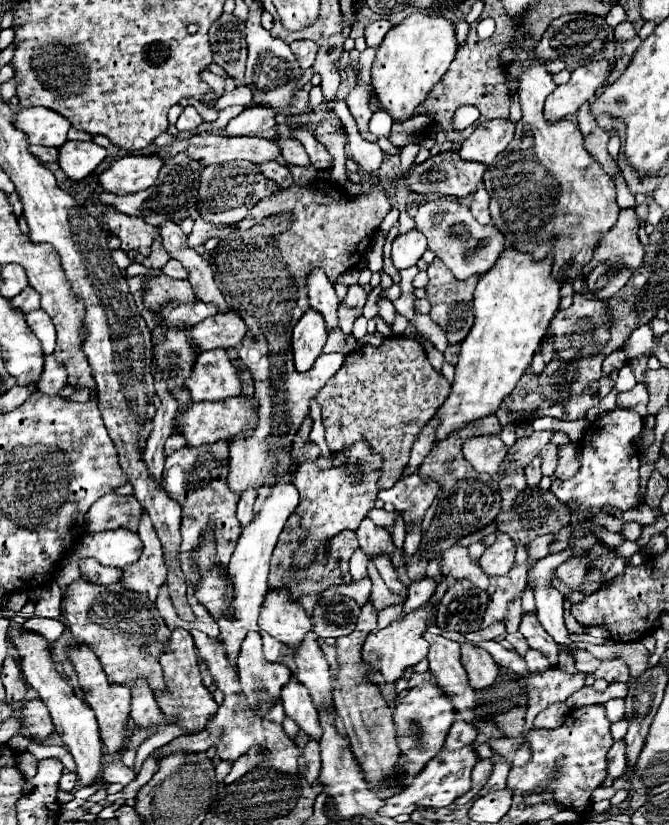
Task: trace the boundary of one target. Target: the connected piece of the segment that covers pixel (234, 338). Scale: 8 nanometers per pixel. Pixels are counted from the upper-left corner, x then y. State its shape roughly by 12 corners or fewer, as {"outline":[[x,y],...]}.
{"outline":[[234,312],[216,314],[194,328],[200,350],[234,348],[246,336]]}

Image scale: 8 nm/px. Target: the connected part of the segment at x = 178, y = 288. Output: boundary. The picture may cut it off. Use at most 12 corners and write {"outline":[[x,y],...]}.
{"outline":[[148,276],[144,304],[158,312],[166,302],[198,300],[188,280]]}

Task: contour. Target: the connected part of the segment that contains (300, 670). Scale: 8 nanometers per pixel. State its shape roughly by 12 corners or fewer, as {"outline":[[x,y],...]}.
{"outline":[[262,632],[268,662],[286,664],[316,706],[332,706],[332,674],[314,632],[298,652]]}

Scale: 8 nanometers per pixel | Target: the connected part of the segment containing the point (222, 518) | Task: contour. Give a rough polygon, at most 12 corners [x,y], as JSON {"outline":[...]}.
{"outline":[[228,442],[166,456],[162,484],[182,506],[180,566],[214,530],[226,570],[240,536],[226,484]]}

